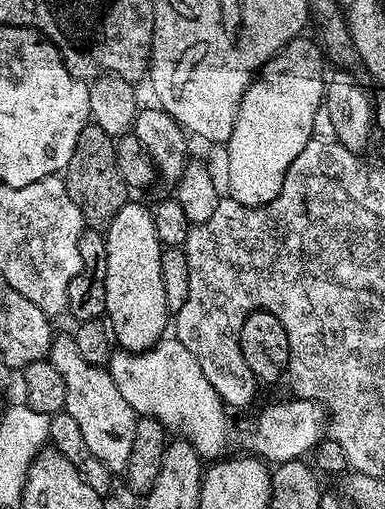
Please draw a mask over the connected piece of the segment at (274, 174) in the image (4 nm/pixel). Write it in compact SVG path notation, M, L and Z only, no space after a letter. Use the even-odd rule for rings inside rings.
M297 36L261 68L242 96L236 113L234 132L229 136L228 190L243 206L265 206L282 192L282 184L298 152L314 136L314 120L324 106L326 59L319 41Z

